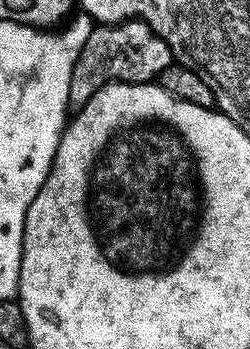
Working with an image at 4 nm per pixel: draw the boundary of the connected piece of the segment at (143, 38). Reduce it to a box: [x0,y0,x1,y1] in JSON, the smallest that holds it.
[87,19,174,83]

